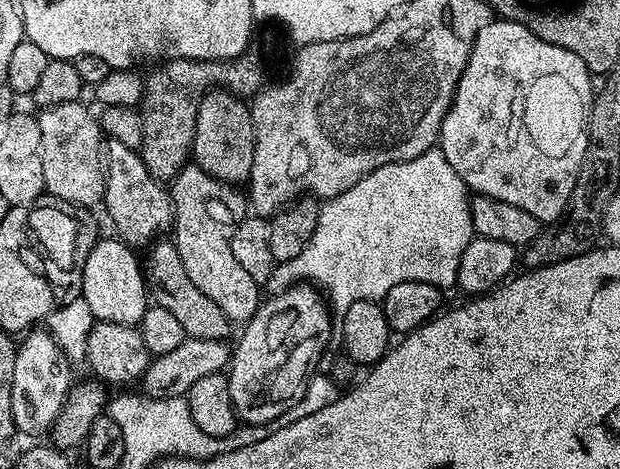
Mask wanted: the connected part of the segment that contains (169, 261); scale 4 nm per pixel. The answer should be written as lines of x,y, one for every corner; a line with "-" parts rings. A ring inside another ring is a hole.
160,238
147,249
146,283
150,296
157,304
161,304
182,326
185,337
202,338
203,340
227,341
234,328
234,321
226,318
226,314
214,301
206,298
198,286
194,286
190,274
186,274
186,266
182,266
182,258
178,254
175,243
171,239

